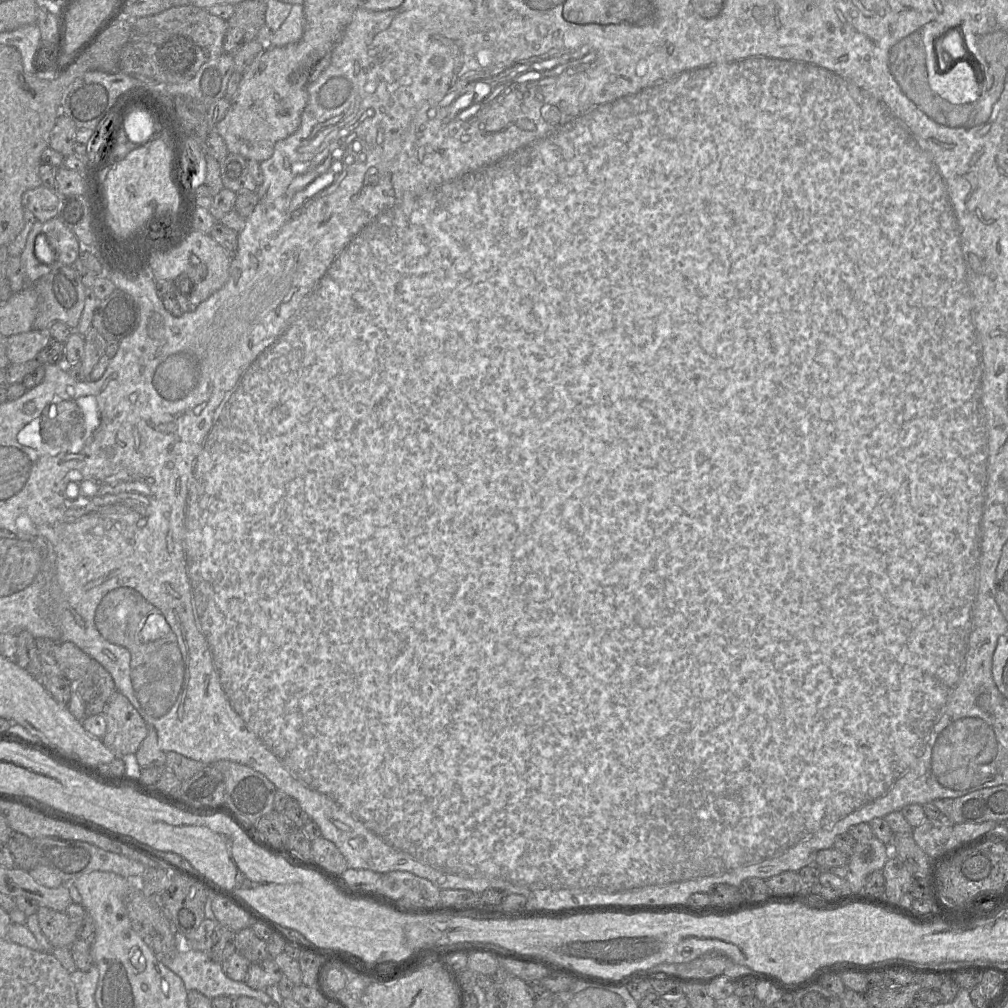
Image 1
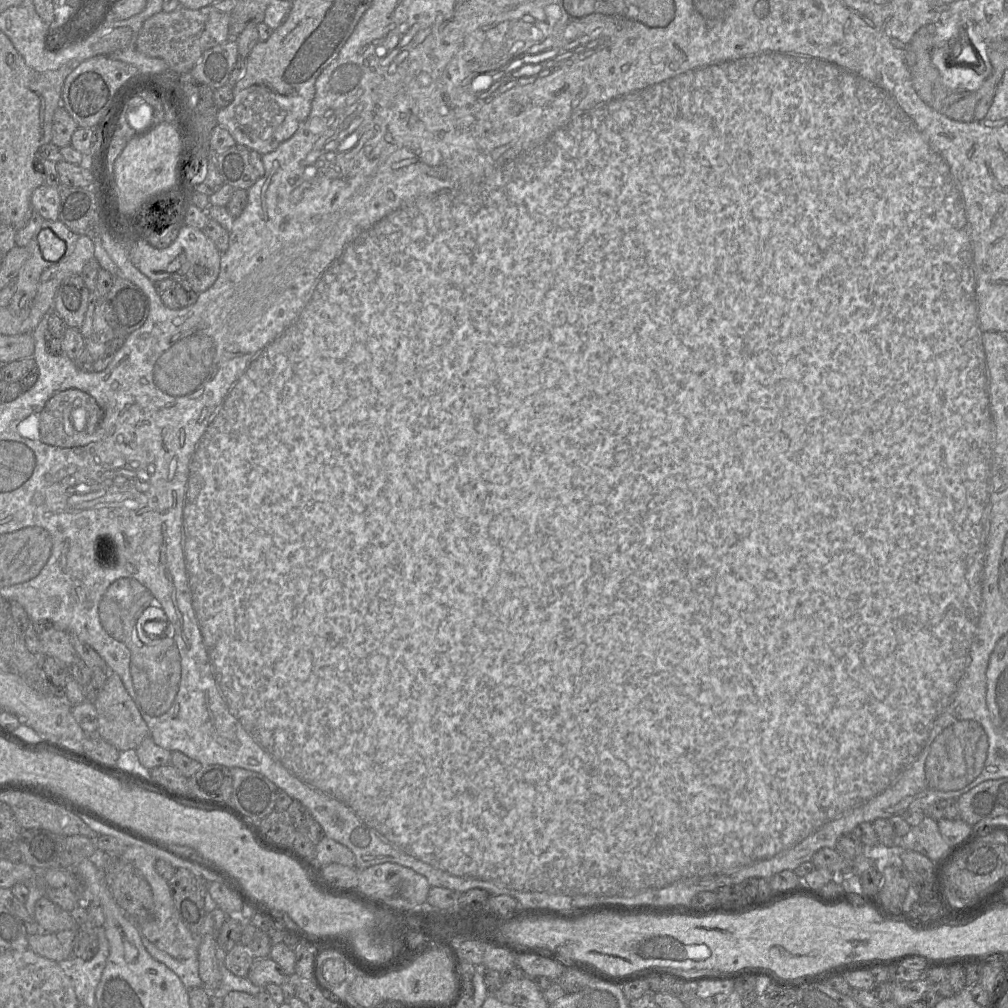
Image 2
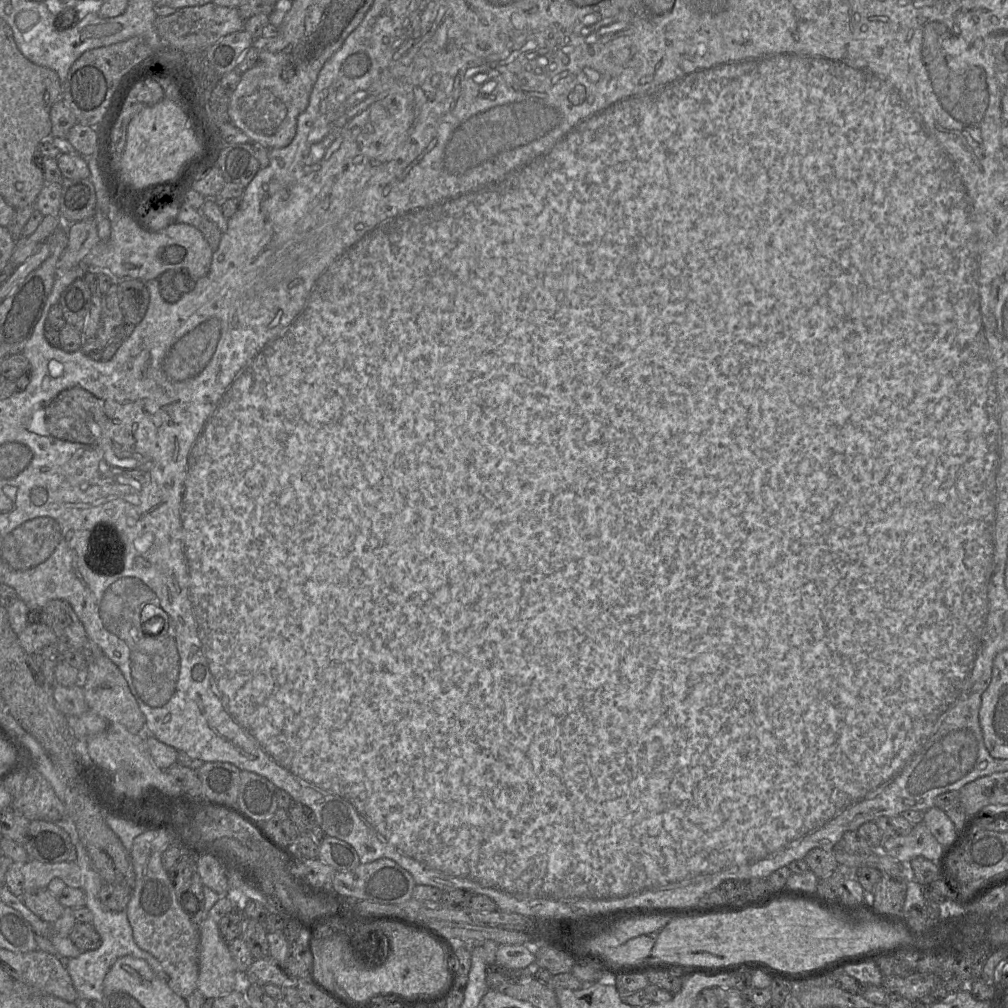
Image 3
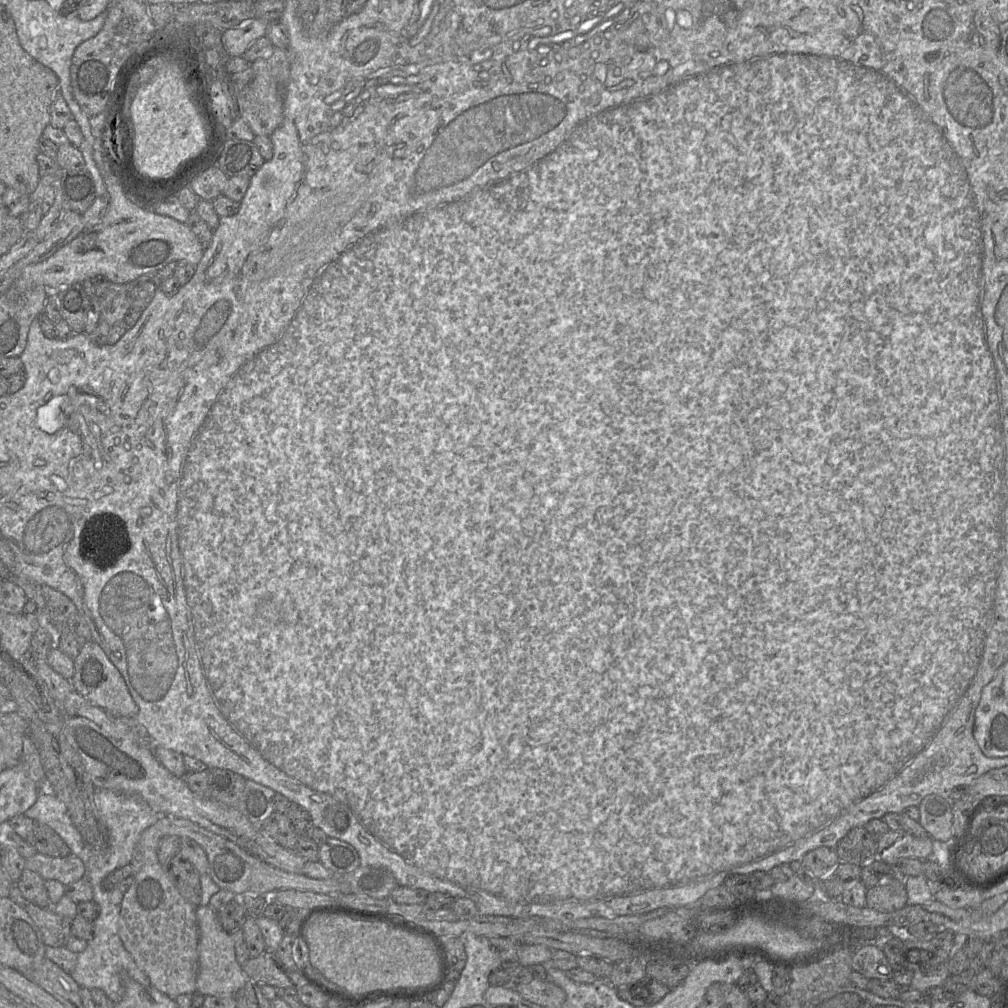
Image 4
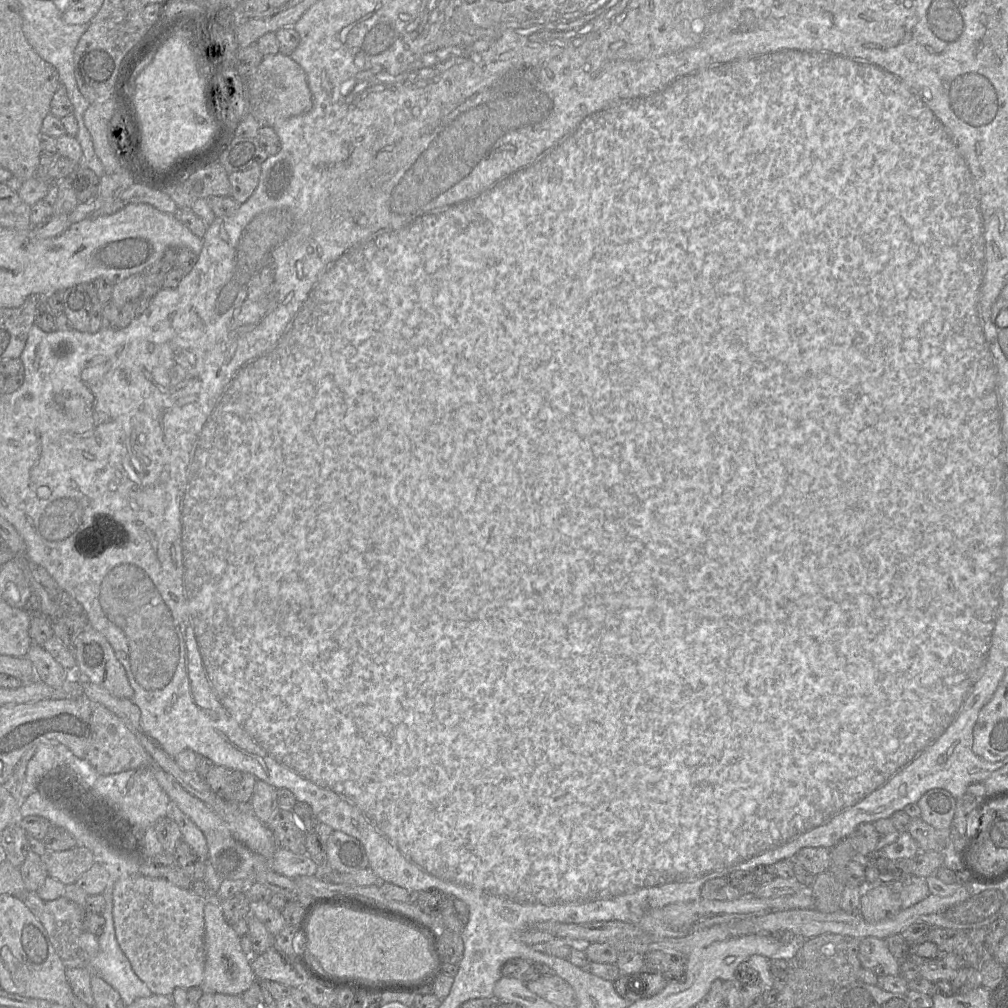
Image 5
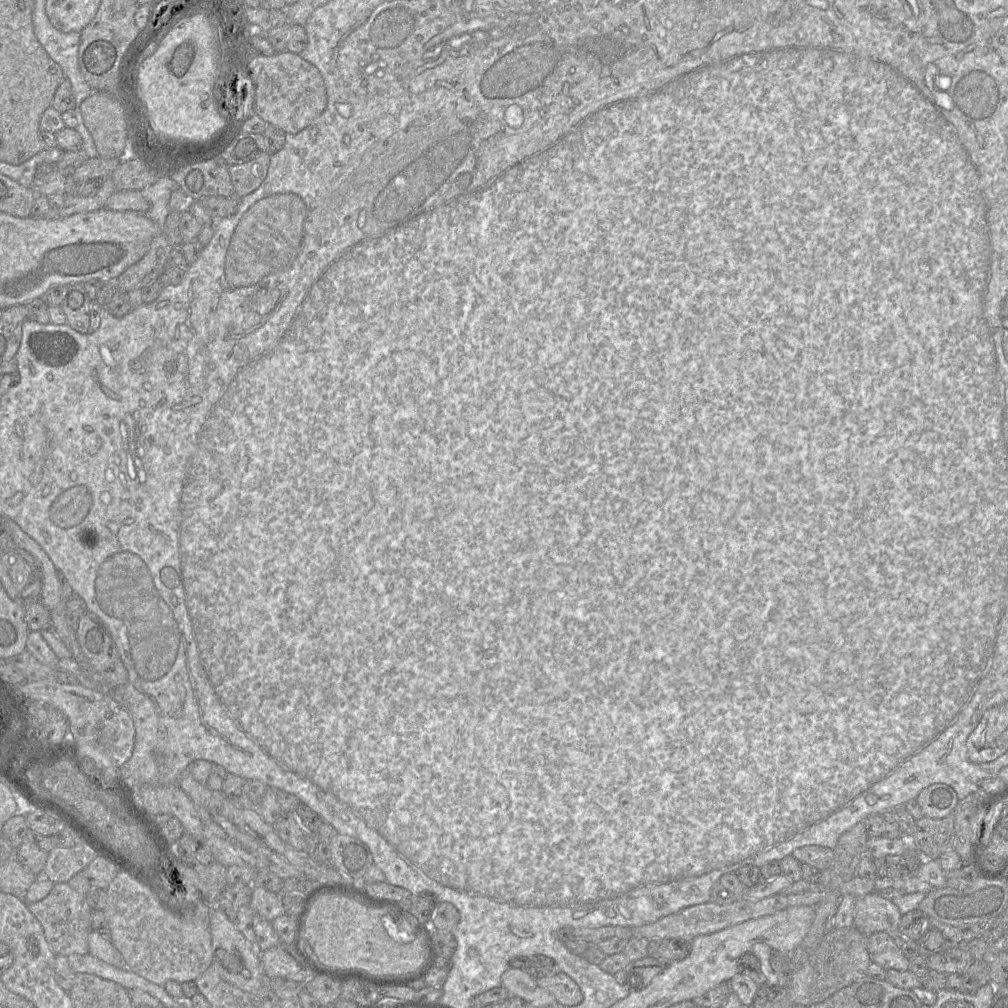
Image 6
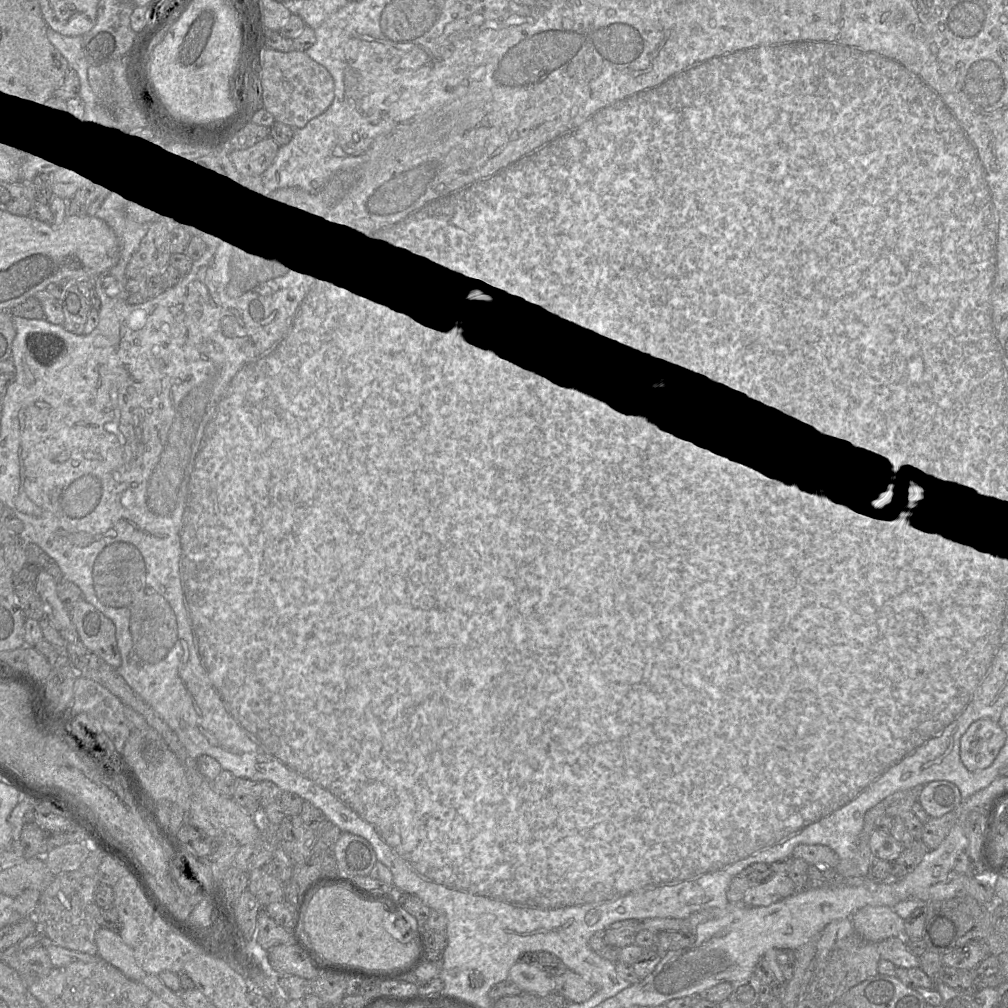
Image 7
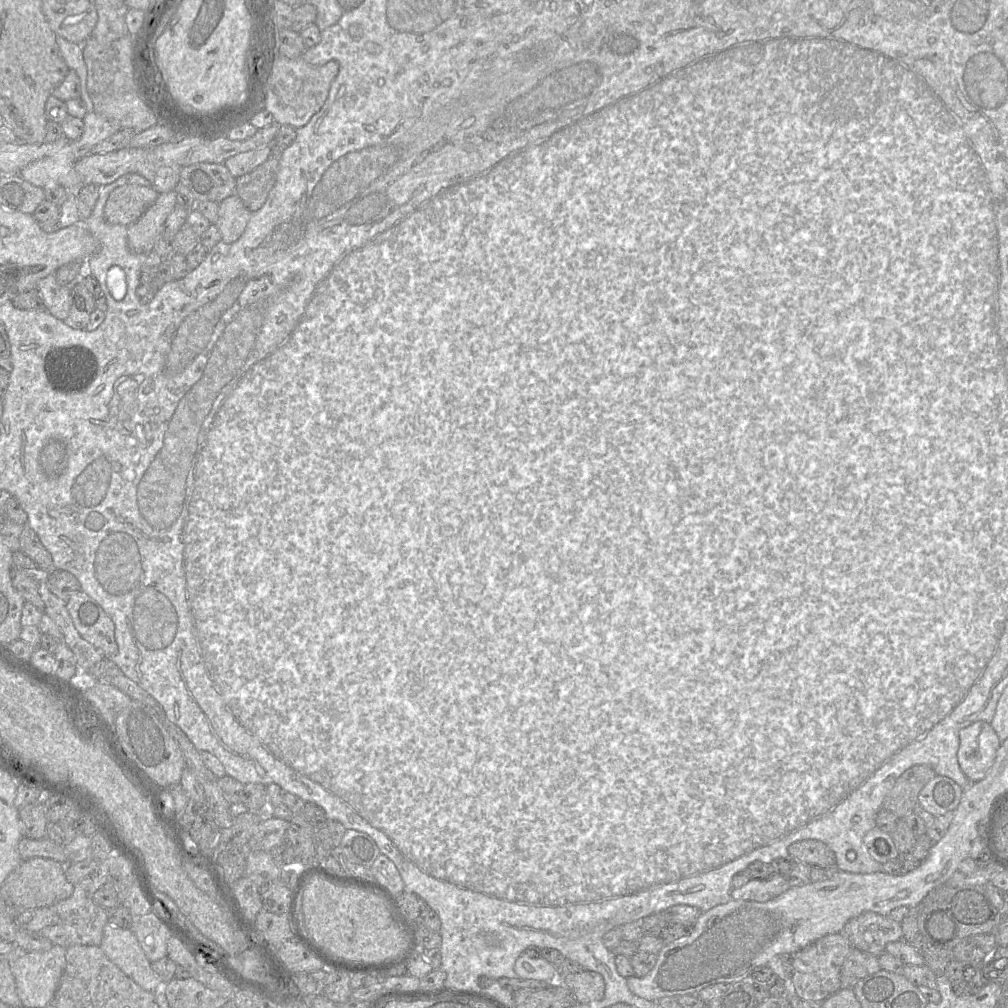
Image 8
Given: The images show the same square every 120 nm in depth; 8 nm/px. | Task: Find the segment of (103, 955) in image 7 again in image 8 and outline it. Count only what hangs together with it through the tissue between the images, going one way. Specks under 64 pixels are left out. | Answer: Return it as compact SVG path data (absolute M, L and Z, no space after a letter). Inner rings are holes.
M107 923L100 947L107 958L142 989L156 992L163 987L161 978L153 971L151 962L130 929Z

